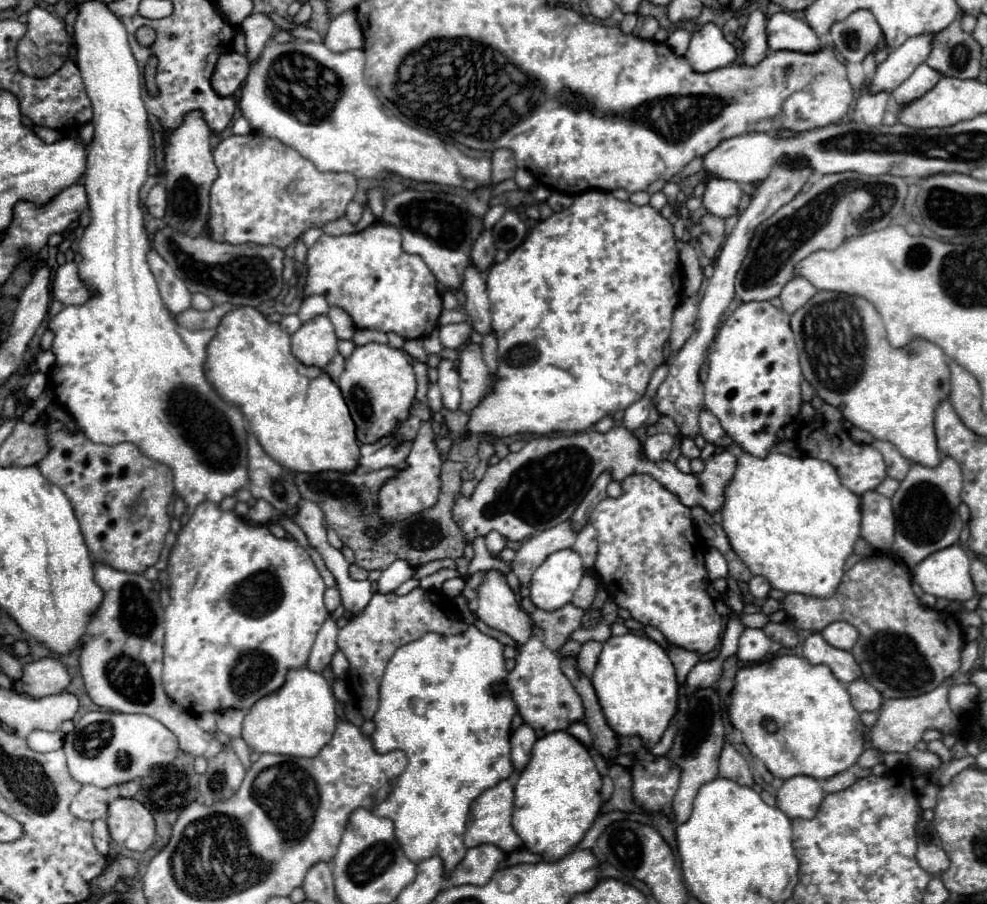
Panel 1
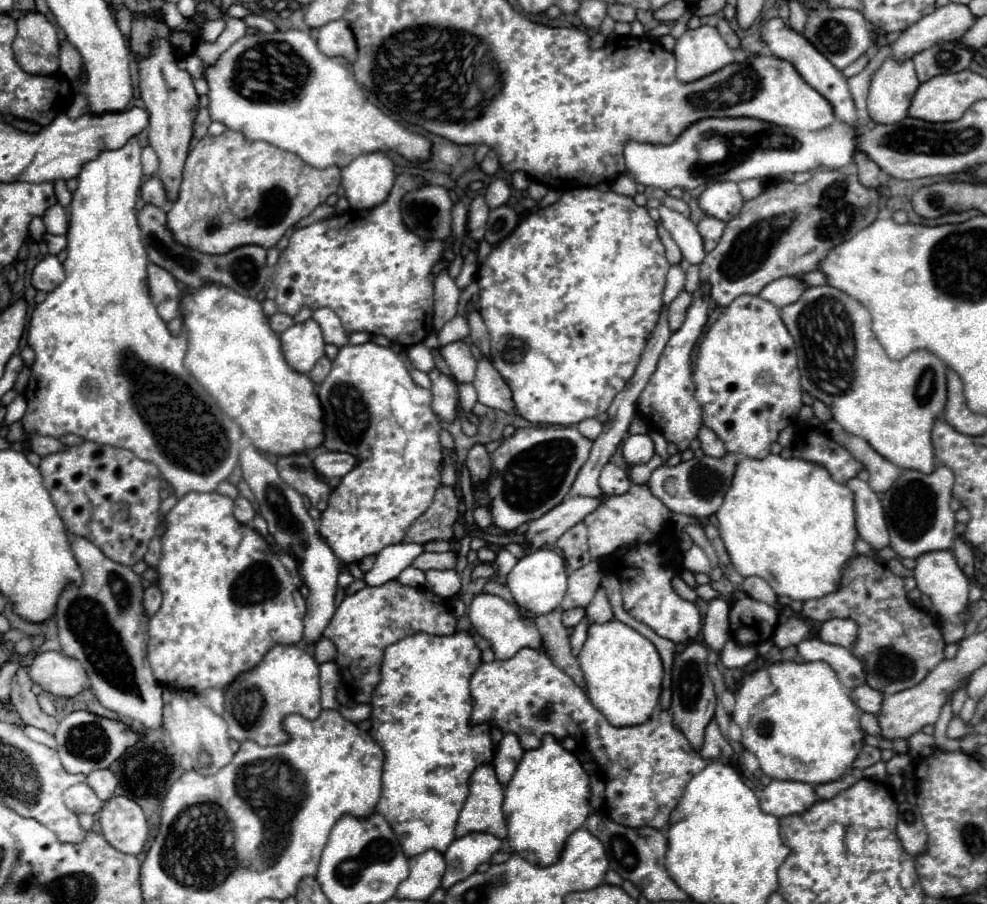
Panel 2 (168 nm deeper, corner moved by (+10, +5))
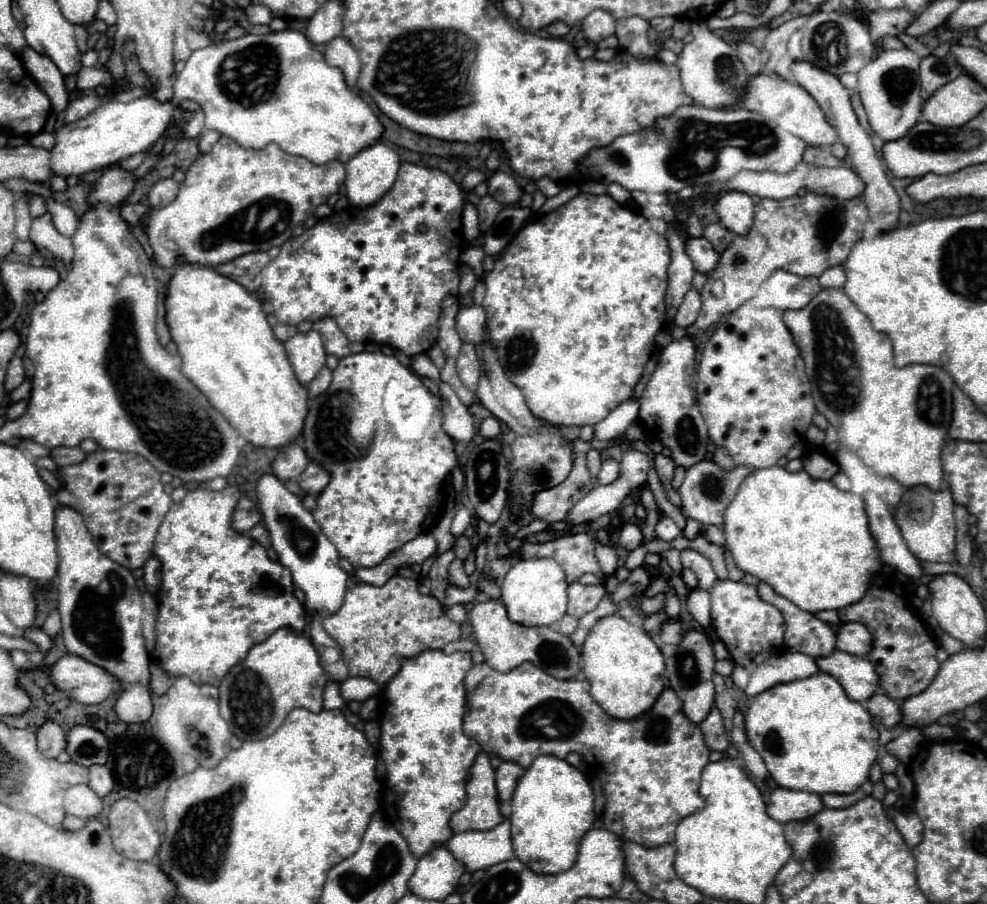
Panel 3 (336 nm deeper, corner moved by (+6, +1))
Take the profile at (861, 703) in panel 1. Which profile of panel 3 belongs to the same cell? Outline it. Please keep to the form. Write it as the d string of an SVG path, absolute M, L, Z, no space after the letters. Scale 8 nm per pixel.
M878 692L872 698L868 698L866 702L862 702L864 708L872 714L874 722L884 724L886 728L896 728L900 726L900 704L896 704L892 698L888 698L886 694Z

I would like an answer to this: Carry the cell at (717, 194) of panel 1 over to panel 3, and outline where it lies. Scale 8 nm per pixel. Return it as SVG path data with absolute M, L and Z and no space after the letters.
M722 192L714 200L714 212L720 218L720 224L732 230L734 234L746 234L754 218L754 202L744 192Z

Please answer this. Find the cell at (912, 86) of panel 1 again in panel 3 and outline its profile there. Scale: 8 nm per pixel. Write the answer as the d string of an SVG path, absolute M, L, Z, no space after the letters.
M900 48L880 52L868 66L858 72L858 92L868 114L868 122L884 142L902 138L920 118L922 96L918 64L920 58L912 50Z

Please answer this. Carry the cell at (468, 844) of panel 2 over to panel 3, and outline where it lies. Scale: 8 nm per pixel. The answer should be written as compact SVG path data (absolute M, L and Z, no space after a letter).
M506 818L502 824L486 832L470 830L454 834L446 844L446 848L452 850L452 854L456 854L456 860L464 862L466 870L470 872L506 862L514 858L510 842L510 822Z

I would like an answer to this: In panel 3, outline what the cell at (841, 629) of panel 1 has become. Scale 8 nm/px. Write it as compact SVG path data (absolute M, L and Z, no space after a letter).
M846 622L838 628L836 634L836 648L848 654L866 656L872 646L872 634L860 622Z

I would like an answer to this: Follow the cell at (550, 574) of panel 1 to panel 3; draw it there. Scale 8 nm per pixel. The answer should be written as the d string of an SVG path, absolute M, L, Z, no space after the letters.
M530 558L530 560L518 560L510 568L510 572L502 582L500 600L504 602L510 620L526 626L550 626L566 614L566 602L568 602L566 590L568 590L568 582L556 560Z

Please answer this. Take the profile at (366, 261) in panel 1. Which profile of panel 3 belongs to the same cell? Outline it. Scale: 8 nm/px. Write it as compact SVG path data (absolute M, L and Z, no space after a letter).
M402 164L398 178L394 186L384 194L380 202L368 208L346 208L340 214L332 214L328 218L322 218L316 226L304 230L300 236L294 240L288 240L282 244L280 254L262 270L262 290L266 298L272 302L272 310L282 324L292 324L298 326L302 320L316 322L322 316L332 316L340 330L346 334L350 342L380 342L388 344L392 348L402 350L406 356L416 356L420 352L428 352L428 348L436 342L438 336L438 316L440 316L440 302L446 294L458 294L458 256L460 256L460 246L462 246L462 206L464 206L464 194L460 186L446 176L440 170L424 168L418 164Z

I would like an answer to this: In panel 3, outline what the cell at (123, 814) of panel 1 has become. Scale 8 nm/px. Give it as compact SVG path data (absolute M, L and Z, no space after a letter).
M116 800L108 814L108 830L120 854L136 862L154 860L160 836L148 814L134 800Z

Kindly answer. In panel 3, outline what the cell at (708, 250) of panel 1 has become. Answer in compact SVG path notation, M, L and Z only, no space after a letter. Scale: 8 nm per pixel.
M714 222L714 224L706 224L704 226L704 238L710 240L710 244L714 246L714 250L720 254L732 242L734 234L728 228L724 228L720 222Z

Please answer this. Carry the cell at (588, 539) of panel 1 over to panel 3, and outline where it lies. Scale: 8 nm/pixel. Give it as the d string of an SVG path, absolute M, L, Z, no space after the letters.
M572 534L572 536L564 536L546 544L528 544L524 542L524 546L520 550L514 552L516 558L554 558L564 574L568 582L574 582L578 576L586 574L586 572L600 572L598 560L594 556L594 538L590 534Z

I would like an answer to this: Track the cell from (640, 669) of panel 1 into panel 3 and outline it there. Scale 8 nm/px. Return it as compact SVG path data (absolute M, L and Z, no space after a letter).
M622 616L602 618L582 646L582 672L590 682L590 694L612 718L632 720L648 712L664 692L664 656L650 634L626 622Z

